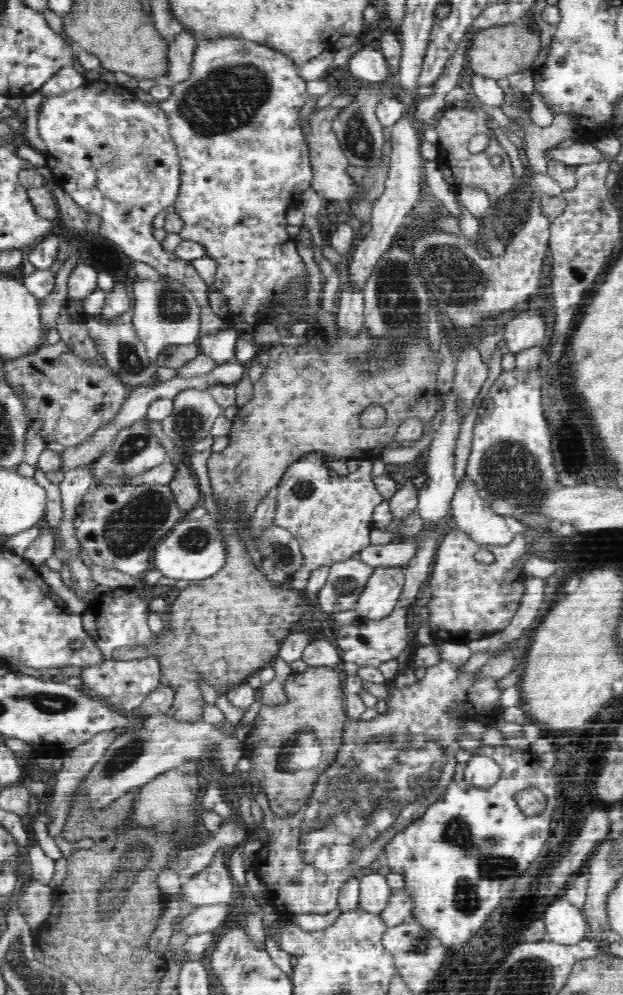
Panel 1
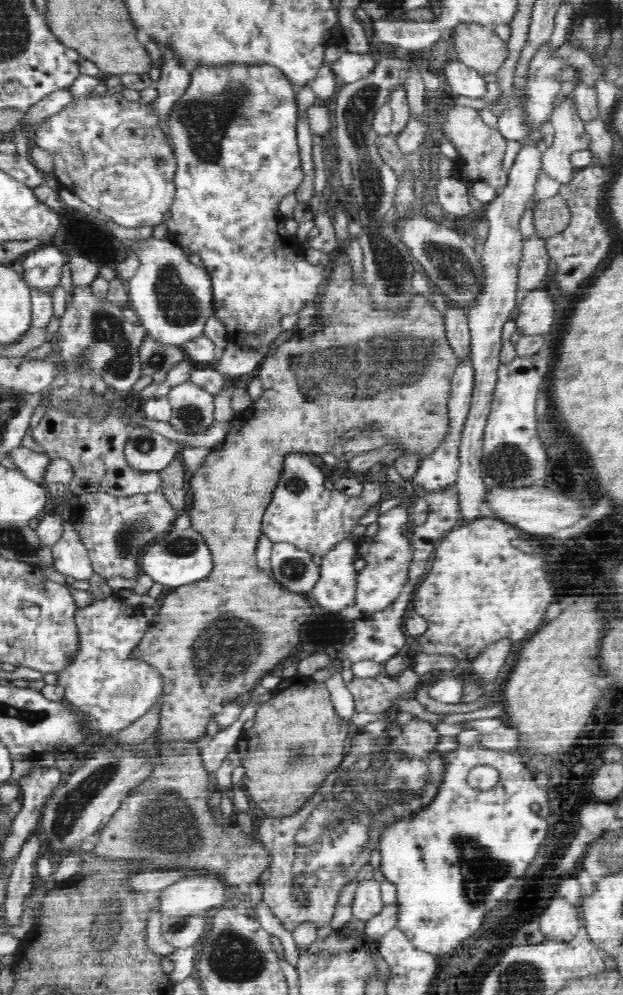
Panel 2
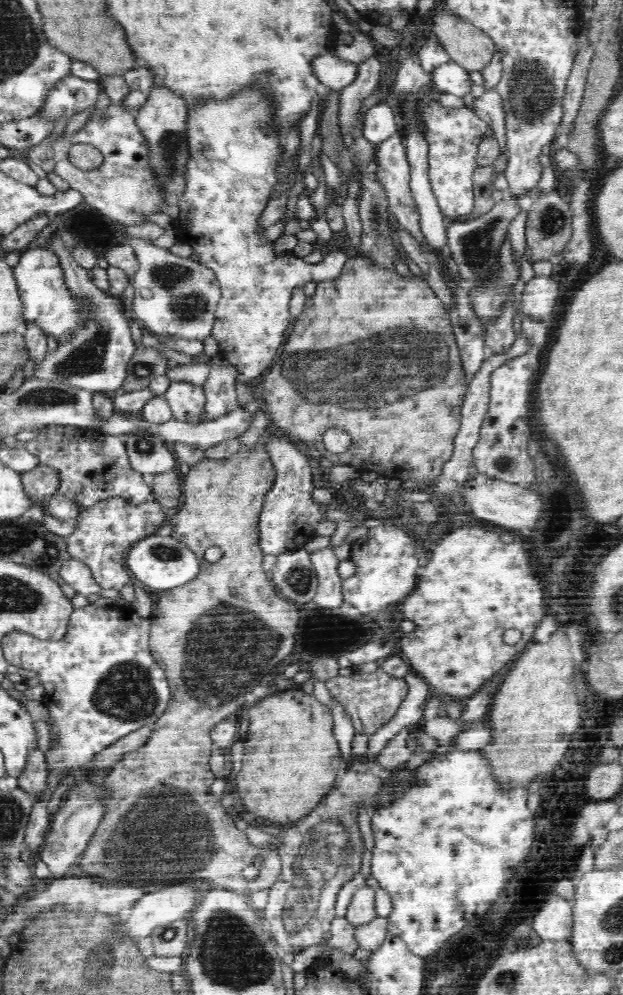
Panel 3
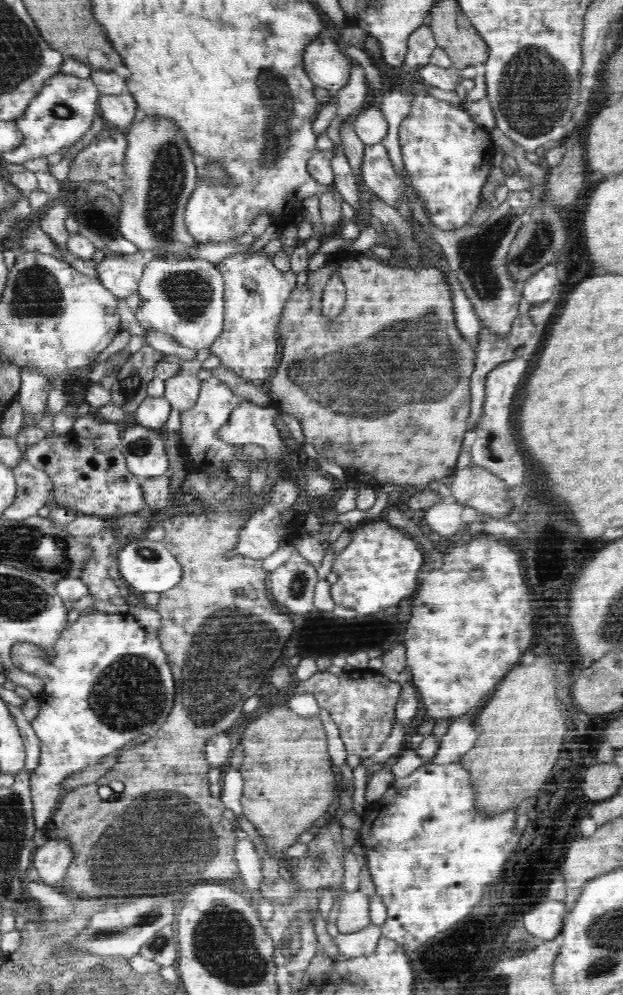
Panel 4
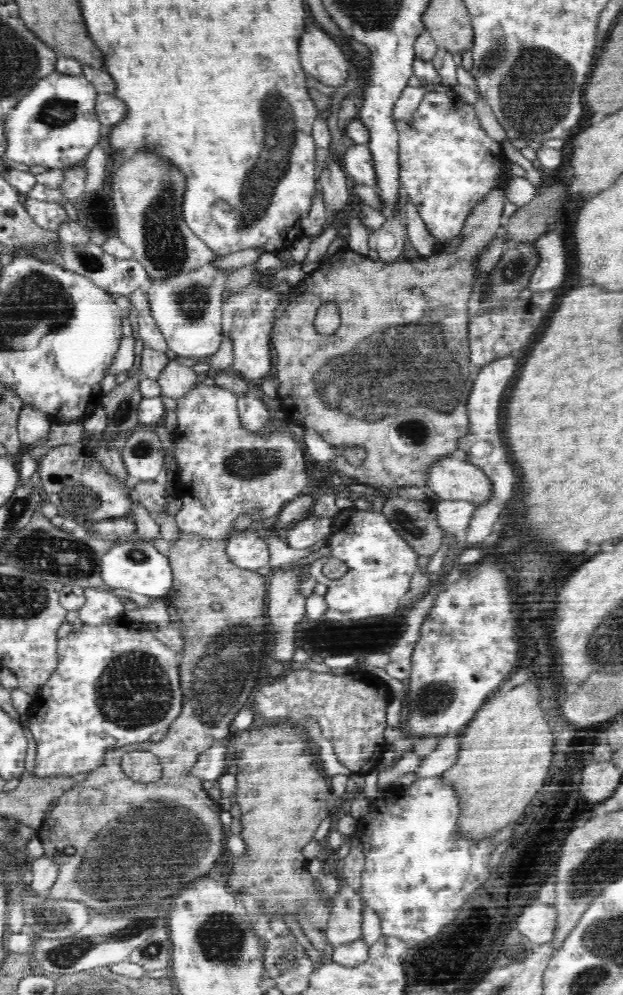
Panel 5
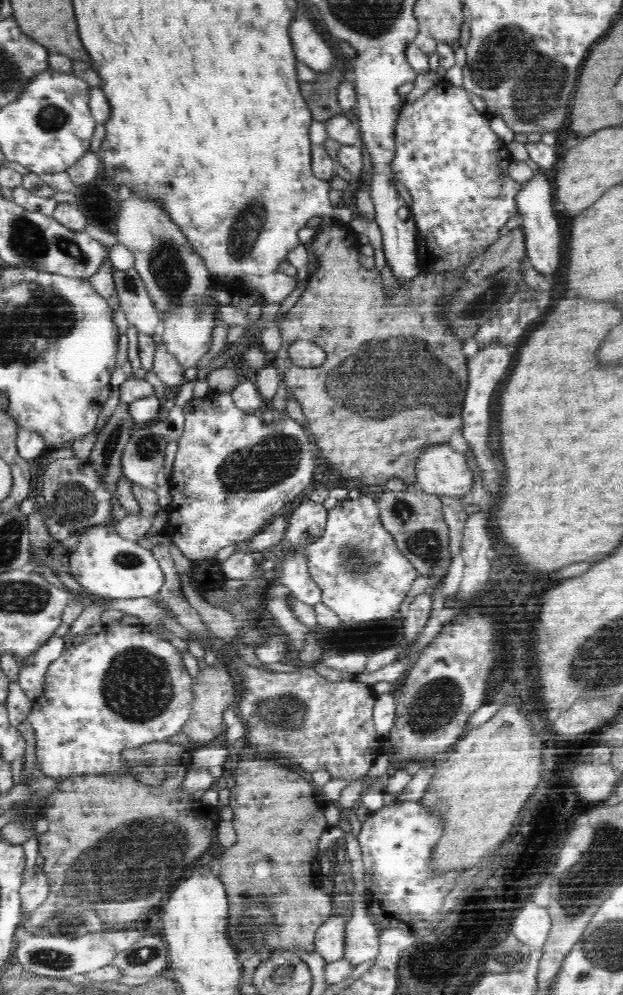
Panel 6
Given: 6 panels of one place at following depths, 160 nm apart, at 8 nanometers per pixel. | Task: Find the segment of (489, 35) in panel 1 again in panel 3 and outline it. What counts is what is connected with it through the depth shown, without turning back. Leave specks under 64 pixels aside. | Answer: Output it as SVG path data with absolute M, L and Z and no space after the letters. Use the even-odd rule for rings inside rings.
M443 7L433 18L433 31L451 60L469 72L486 68L497 52L495 42L486 32Z

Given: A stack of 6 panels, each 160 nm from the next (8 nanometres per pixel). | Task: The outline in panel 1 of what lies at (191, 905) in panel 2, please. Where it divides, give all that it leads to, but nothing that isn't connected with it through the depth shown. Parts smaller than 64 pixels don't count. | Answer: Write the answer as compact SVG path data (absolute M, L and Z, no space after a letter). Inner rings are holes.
M218 849L211 863L193 877L181 883L181 892L177 895L182 904L204 906L204 904L229 904L236 891L229 867L229 850Z

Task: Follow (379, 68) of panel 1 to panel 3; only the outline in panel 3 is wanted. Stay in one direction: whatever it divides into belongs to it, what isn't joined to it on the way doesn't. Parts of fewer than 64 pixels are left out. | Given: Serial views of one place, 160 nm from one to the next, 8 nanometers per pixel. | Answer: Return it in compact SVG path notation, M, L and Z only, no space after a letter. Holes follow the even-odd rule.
M330 50L319 54L311 62L311 69L322 84L337 91L348 86L356 78L358 72L357 64L342 60L330 53Z

